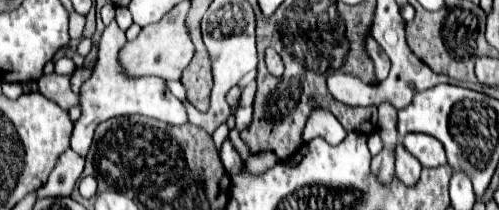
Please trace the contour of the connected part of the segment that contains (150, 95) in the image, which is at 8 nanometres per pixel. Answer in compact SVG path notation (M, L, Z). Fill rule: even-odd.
M111 22L101 36L99 58L97 58L97 64L93 68L93 74L87 82L83 82L81 94L79 94L81 96L81 118L75 122L73 136L71 136L71 150L75 150L79 156L87 154L95 128L101 122L115 118L115 116L143 114L143 116L151 116L151 118L169 122L171 126L183 126L183 124L189 122L185 106L171 94L165 80L161 80L157 76L131 78L131 76L125 74L125 70L119 62L119 52L125 44L127 44L125 32L121 32L119 26L115 22Z

